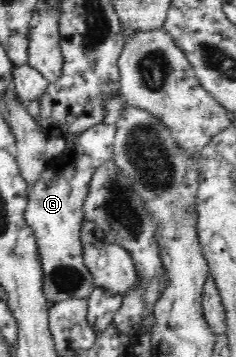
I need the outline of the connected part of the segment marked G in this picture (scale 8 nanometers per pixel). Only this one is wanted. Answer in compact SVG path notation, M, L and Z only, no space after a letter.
M105 121L94 125L83 133L67 136L64 153L48 163L47 169L42 173L41 179L31 187L28 192L28 201L25 209L25 220L36 236L38 244L38 259L44 272L43 290L48 301L52 303L66 299L86 299L95 288L94 276L83 260L82 227L86 221L83 205L89 192L89 185L102 163L113 158L114 141L117 126L108 125Z

